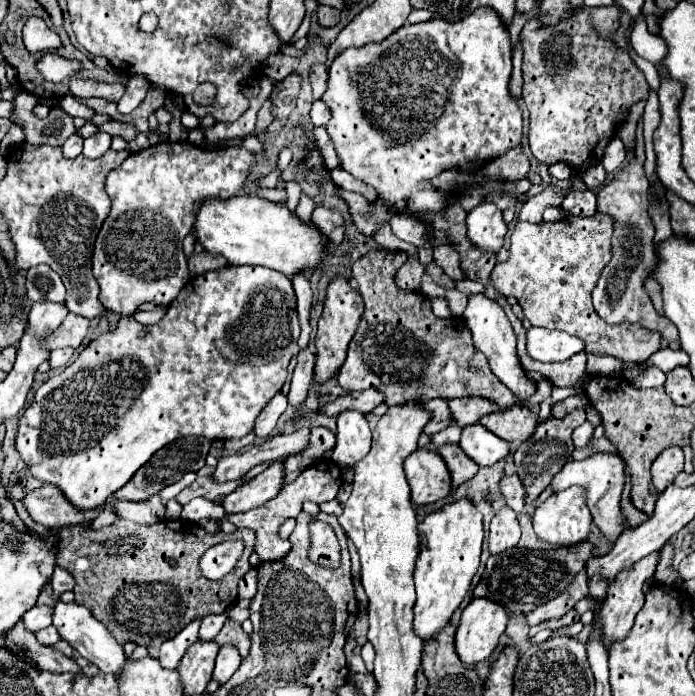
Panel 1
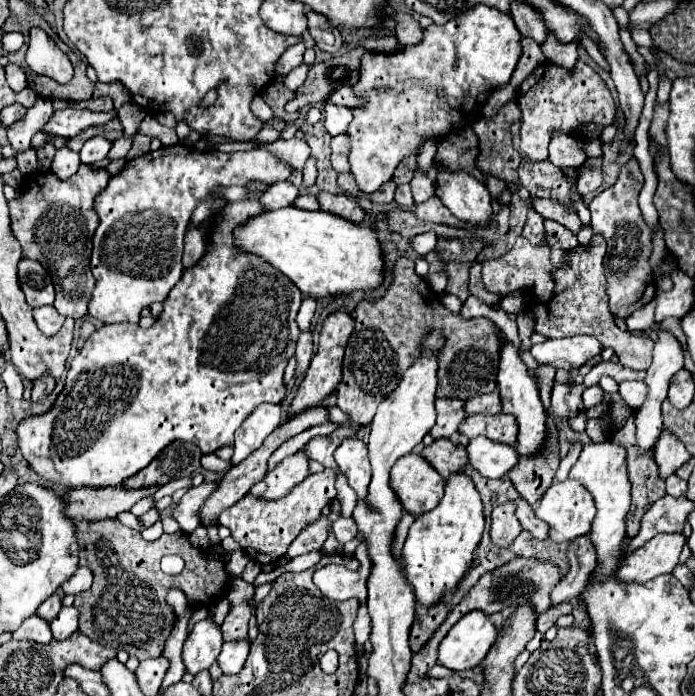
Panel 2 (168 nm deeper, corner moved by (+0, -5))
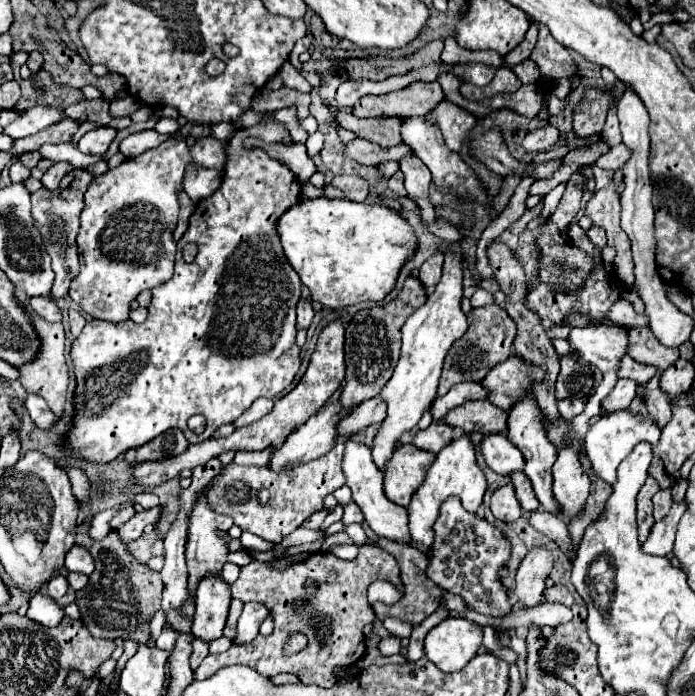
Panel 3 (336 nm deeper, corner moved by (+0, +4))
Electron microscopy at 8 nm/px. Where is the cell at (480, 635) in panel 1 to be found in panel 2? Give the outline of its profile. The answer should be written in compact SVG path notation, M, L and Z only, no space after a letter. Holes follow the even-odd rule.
M473 611L457 621L439 645L437 663L451 671L469 671L481 663L497 639L497 629L481 611Z

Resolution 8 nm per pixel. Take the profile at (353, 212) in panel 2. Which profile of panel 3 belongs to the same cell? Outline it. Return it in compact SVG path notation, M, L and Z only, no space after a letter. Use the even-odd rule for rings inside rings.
M335 176L331 186L339 188L345 194L345 198L353 202L365 202L369 194L369 184L361 176Z

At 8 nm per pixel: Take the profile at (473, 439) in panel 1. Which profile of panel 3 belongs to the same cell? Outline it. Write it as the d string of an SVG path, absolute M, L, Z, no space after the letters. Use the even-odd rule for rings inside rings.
M487 434L481 442L481 454L487 466L497 474L511 474L523 468L521 452L507 440L505 434Z

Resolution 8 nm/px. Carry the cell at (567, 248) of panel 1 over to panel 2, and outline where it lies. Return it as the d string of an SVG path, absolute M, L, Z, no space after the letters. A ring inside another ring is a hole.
M595 235L593 237L593 245L589 249L585 247L577 247L575 251L571 251L567 255L565 265L553 269L551 261L551 249L547 245L547 241L543 245L531 245L527 239L517 237L515 247L505 253L499 259L487 259L483 261L483 283L489 291L493 293L501 293L507 295L515 289L523 289L529 293L531 301L529 301L529 309L535 315L535 331L547 337L571 337L571 335L591 335L595 339L601 341L603 347L611 347L617 355L621 365L629 367L629 369L649 369L649 361L651 361L651 351L653 351L653 341L645 335L635 335L631 331L621 331L615 321L613 315L609 313L607 301L605 301L605 273L603 273L603 257L605 257L605 241Z

